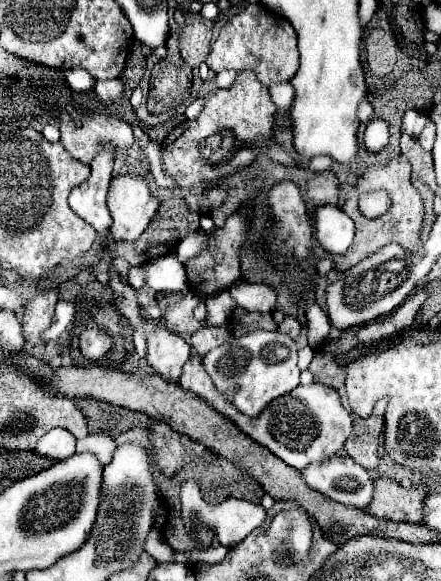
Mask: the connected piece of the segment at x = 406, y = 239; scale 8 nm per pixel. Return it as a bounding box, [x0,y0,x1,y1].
[335,154,423,272]

